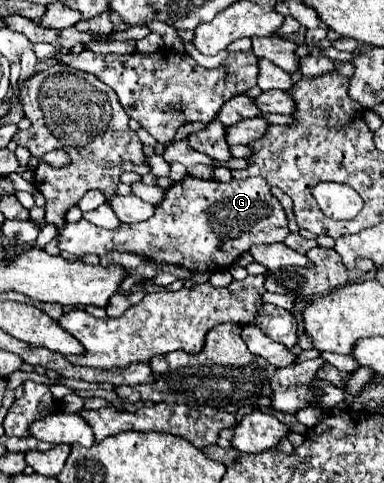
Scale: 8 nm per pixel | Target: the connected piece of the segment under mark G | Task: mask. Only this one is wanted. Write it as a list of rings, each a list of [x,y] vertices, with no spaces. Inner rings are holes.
[[[184,176],[180,182],[174,182],[166,192],[162,202],[154,206],[154,216],[150,220],[138,222],[138,224],[126,224],[122,222],[116,230],[106,230],[100,226],[94,226],[88,220],[78,222],[66,222],[66,226],[60,232],[58,248],[62,252],[74,254],[74,256],[106,256],[112,250],[118,252],[130,252],[136,256],[142,256],[144,260],[150,260],[152,264],[174,264],[182,266],[190,272],[220,272],[224,268],[234,266],[234,262],[250,250],[252,244],[258,244],[258,232],[256,230],[276,230],[276,242],[282,242],[288,236],[288,220],[282,210],[282,204],[270,194],[270,184],[262,176],[252,176],[246,180],[230,180],[230,182],[218,182],[218,180],[202,180],[194,176]]]

